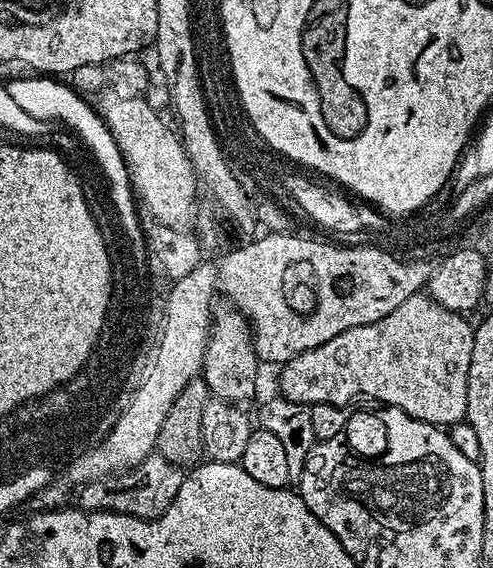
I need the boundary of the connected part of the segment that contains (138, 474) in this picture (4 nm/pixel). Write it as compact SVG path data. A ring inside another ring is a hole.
M154 453L128 471L119 471L115 475L105 475L101 479L80 484L76 488L75 503L83 511L114 511L136 519L158 519L171 505L171 501L175 501L175 493L179 493L179 485L183 485L185 476L186 472L182 468L171 465L171 461Z

